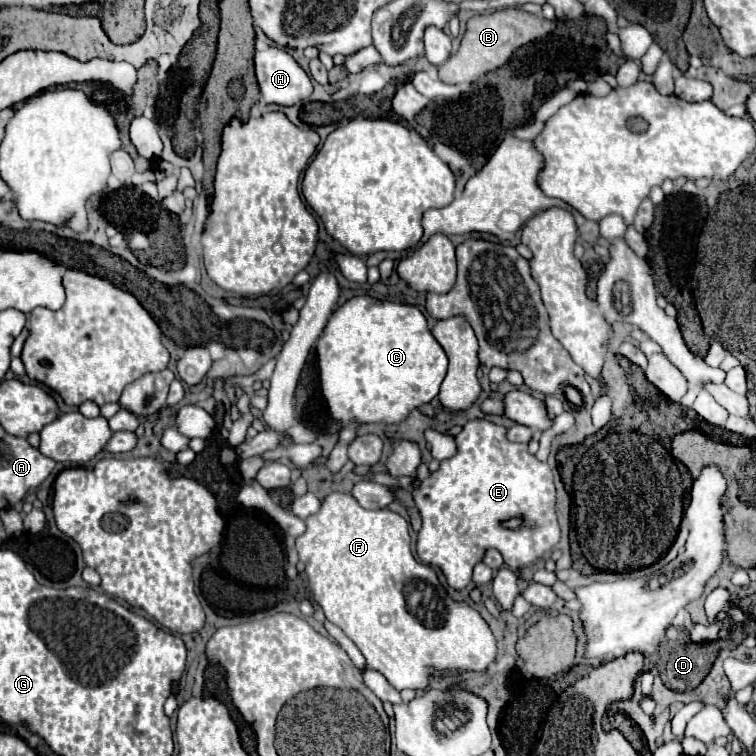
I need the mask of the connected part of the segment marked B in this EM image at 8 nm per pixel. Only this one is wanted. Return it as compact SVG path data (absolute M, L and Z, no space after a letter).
M518 6L496 10L490 14L476 14L468 20L468 30L462 38L462 44L456 54L452 54L440 68L438 74L448 84L462 84L462 82L474 82L478 76L484 76L486 72L492 72L508 62L508 58L518 50L520 46L540 40L542 36L548 36L556 30L556 22L550 22L542 16L530 14Z

